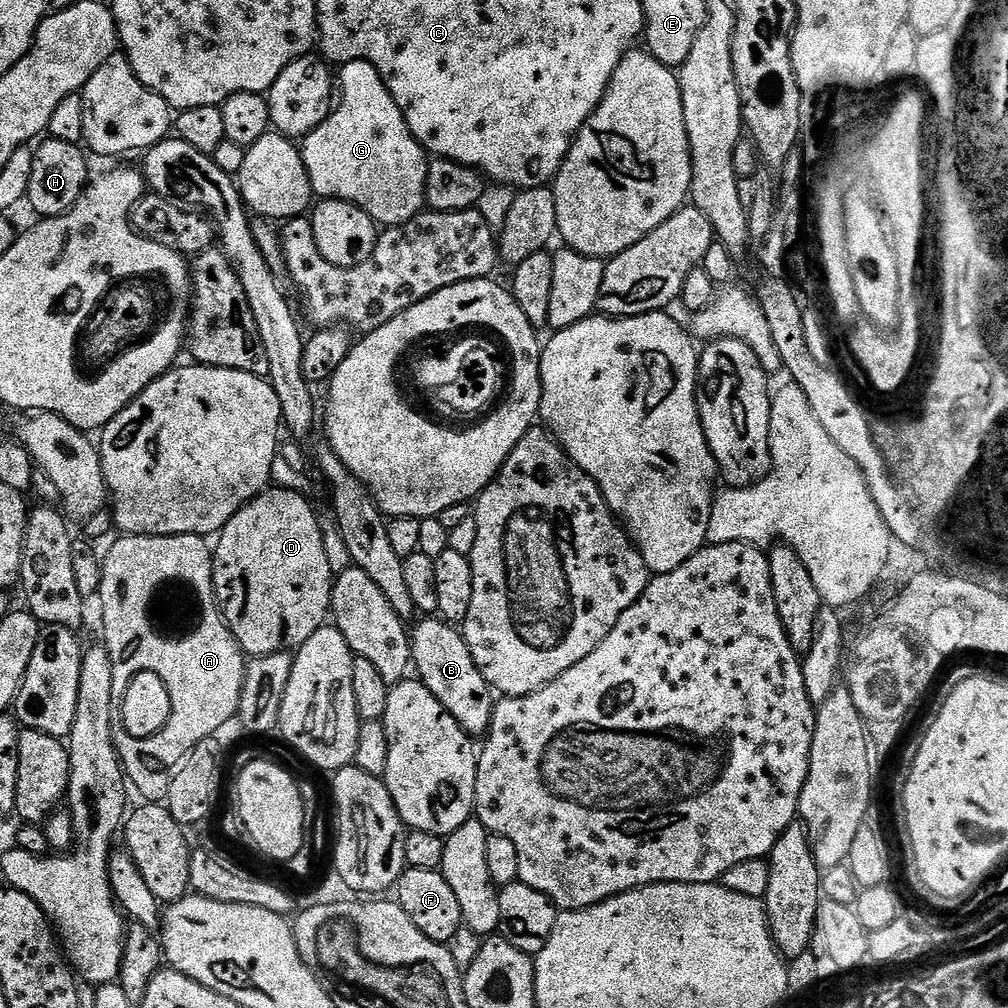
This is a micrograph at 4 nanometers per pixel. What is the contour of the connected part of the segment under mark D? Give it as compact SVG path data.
M269 487L268 491L260 496L256 496L246 506L242 506L238 510L238 514L234 514L234 518L230 518L230 522L226 522L226 526L220 531L218 539L215 541L217 544L214 544L212 560L213 588L216 591L216 602L220 605L220 614L223 616L224 621L228 623L228 629L231 630L234 638L249 657L295 650L306 642L306 638L310 638L310 634L314 634L318 629L325 627L326 621L329 619L332 607L334 573L330 566L330 558L326 558L326 550L324 549L325 529L323 527L320 528L320 520L316 517L316 512L312 509L312 504L307 500L308 498L307 495L291 492L288 488Z

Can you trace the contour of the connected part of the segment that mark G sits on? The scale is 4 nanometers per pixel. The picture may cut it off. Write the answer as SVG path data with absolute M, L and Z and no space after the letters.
M355 60L339 69L338 103L315 130L303 137L302 151L312 190L317 197L350 202L370 214L370 218L380 226L405 224L425 211L429 153L414 138L402 110L398 110L398 102L394 102L386 82L370 62Z

